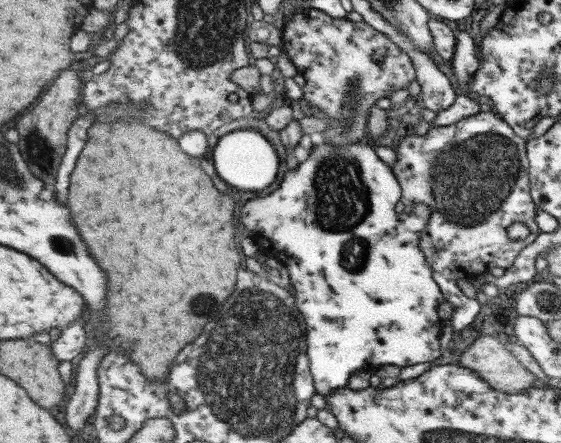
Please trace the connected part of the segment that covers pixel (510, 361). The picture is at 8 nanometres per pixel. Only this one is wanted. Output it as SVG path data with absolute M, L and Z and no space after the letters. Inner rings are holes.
M494 337L476 339L462 355L460 363L468 363L468 367L476 367L480 378L491 384L498 391L510 395L524 393L536 385L536 376L524 367L512 352L506 349Z

